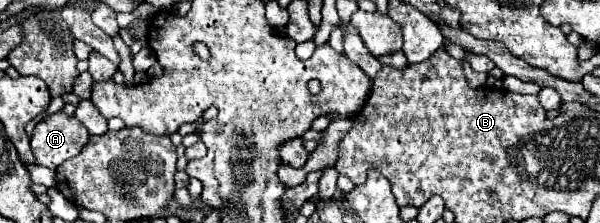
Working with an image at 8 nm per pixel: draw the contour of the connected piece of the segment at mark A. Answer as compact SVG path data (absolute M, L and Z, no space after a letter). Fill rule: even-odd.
M57 112L35 126L31 134L31 150L37 164L57 170L65 160L81 152L87 138L89 132L85 126L79 126L75 118Z

